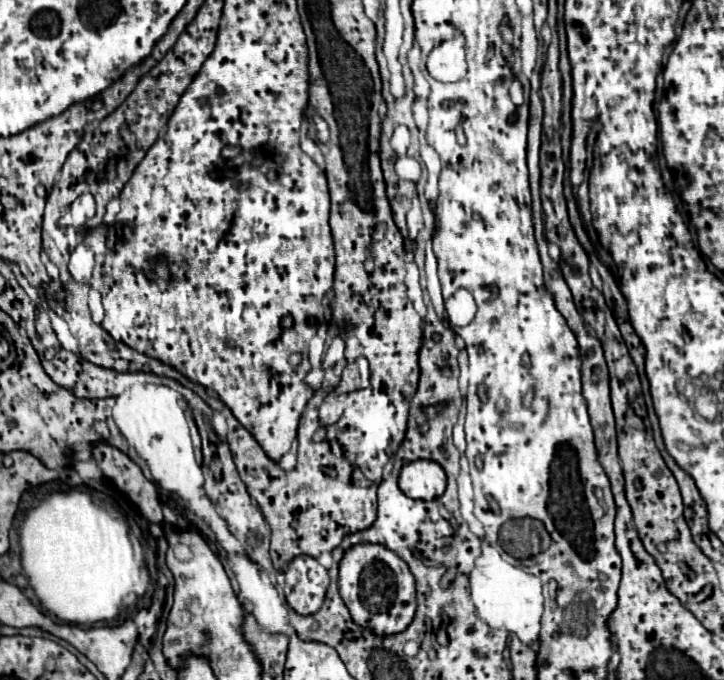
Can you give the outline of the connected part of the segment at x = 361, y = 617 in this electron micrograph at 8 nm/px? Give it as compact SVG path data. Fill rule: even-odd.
M358 543L344 553L340 561L338 587L346 607L352 613L354 623L358 623L360 627L368 627L378 635L404 631L414 619L414 577L404 559L400 559L394 551L380 543Z

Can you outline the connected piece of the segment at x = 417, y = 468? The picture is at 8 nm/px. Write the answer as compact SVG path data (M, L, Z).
M420 459L402 467L398 487L410 499L432 501L446 491L446 475L438 463Z

